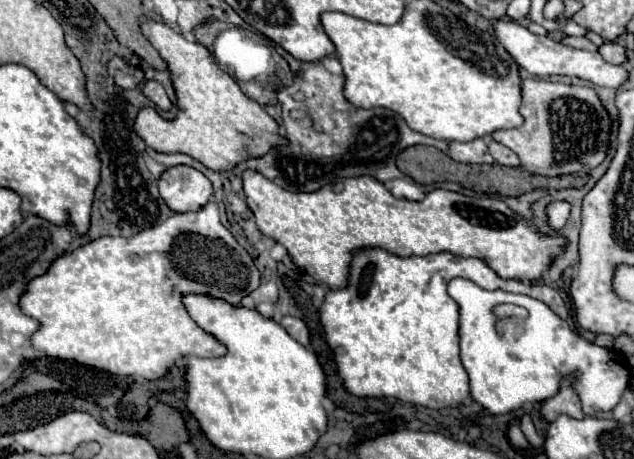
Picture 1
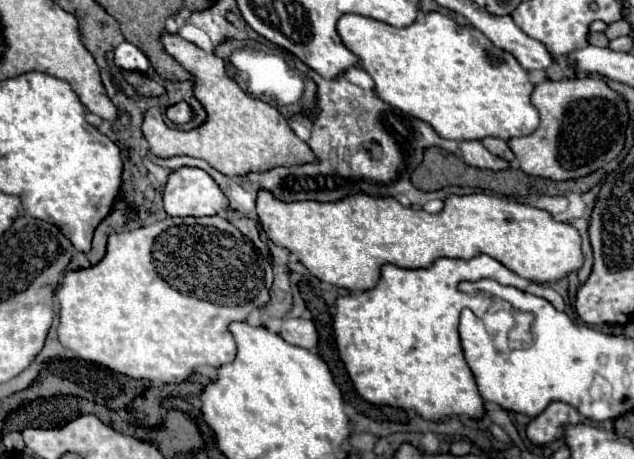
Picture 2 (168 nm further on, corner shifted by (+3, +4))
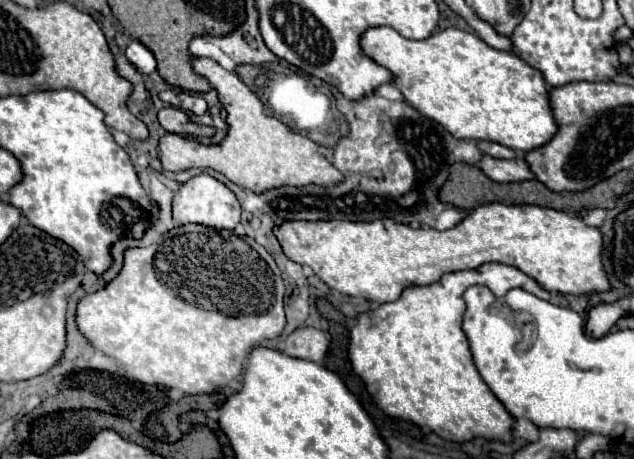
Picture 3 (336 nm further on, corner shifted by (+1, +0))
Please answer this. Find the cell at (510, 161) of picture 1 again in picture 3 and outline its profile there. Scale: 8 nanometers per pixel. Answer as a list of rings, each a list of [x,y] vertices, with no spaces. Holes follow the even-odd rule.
[[[480,141],[478,143],[478,149],[490,157],[498,157],[498,159],[514,159],[516,157],[516,151],[506,147],[506,145],[500,145],[500,143],[492,143],[492,141]]]

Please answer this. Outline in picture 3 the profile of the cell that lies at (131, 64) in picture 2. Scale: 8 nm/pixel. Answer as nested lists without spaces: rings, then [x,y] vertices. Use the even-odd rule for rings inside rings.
[[[132,41],[126,49],[126,57],[128,61],[136,67],[138,73],[144,73],[144,75],[150,75],[156,71],[156,59],[154,55],[140,43],[140,41]]]

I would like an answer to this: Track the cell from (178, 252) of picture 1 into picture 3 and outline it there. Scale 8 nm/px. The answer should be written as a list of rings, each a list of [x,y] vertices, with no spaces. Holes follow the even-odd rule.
[[[178,225],[170,231],[166,231],[164,237],[158,243],[152,243],[148,247],[126,249],[124,251],[124,265],[122,265],[120,273],[104,289],[94,291],[94,293],[90,293],[90,295],[86,295],[78,301],[76,325],[78,325],[78,331],[86,337],[86,341],[96,351],[102,351],[104,355],[114,359],[126,371],[126,377],[130,377],[130,379],[136,379],[144,385],[176,387],[176,389],[182,389],[186,395],[214,393],[242,373],[244,363],[246,363],[252,347],[256,347],[262,339],[274,339],[282,333],[282,329],[286,325],[282,297],[284,297],[284,283],[282,283],[282,277],[280,277],[280,269],[274,263],[272,255],[262,245],[258,245],[254,239],[240,237],[230,229],[212,229],[212,227],[206,227],[206,225]]]

